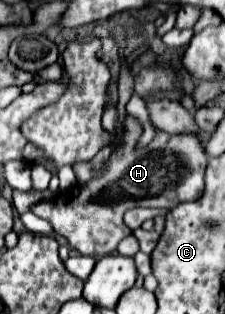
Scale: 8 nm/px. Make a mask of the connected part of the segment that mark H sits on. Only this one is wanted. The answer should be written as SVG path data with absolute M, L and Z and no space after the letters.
M126 117L124 143L112 151L108 171L102 179L78 183L72 189L60 191L54 199L36 203L30 209L40 219L46 219L54 233L62 235L80 255L90 255L94 259L114 255L118 243L132 235L132 231L124 225L122 215L136 205L172 209L178 203L202 197L208 157L200 141L194 135L166 135L164 131L158 131L154 143L136 149L140 131L140 125L132 117Z

